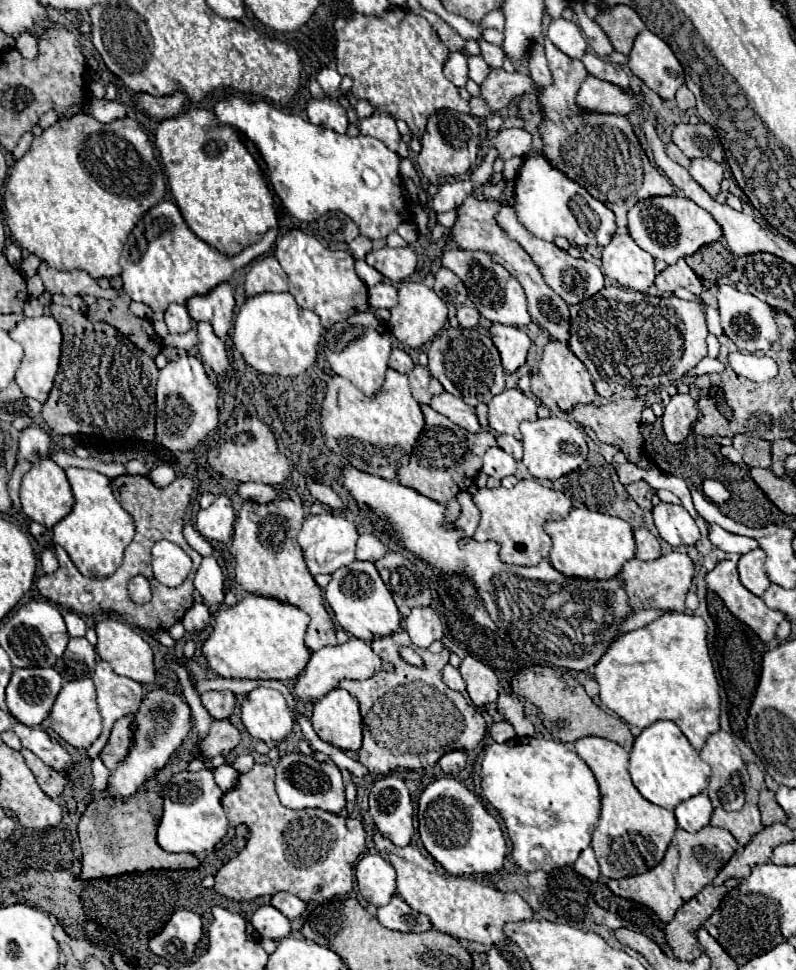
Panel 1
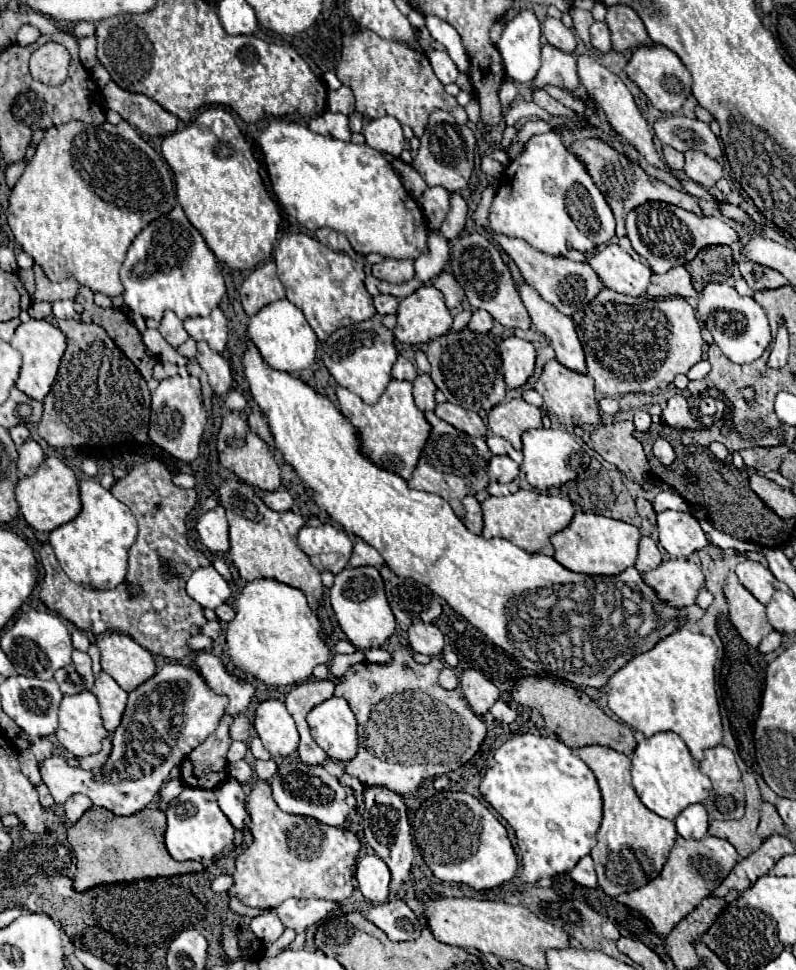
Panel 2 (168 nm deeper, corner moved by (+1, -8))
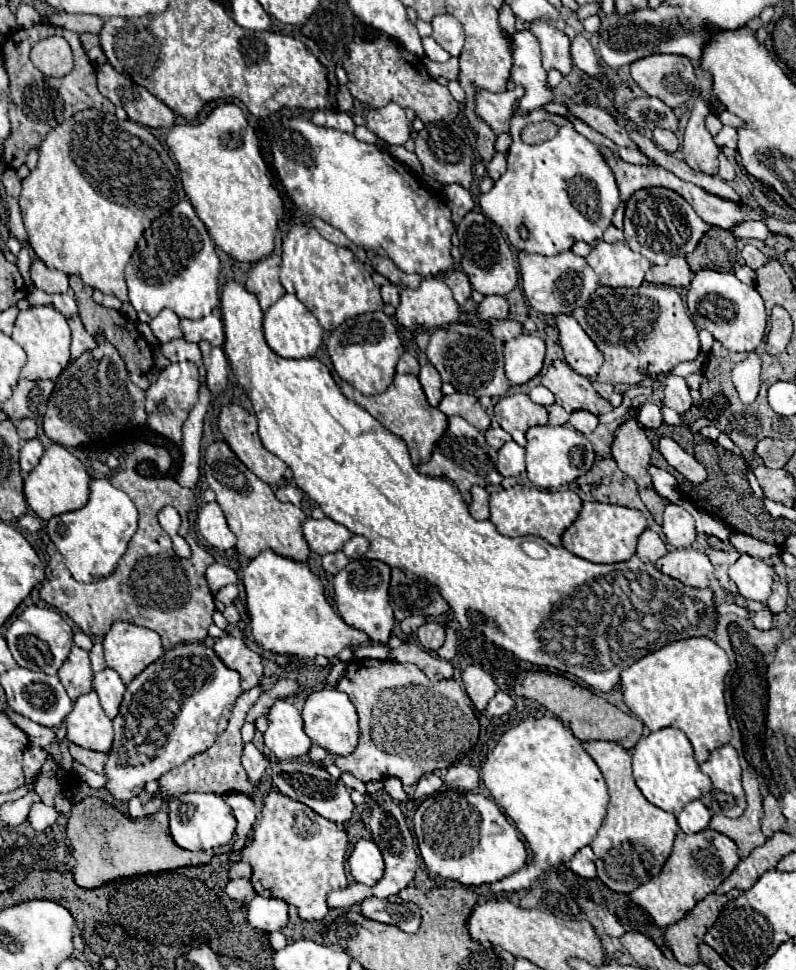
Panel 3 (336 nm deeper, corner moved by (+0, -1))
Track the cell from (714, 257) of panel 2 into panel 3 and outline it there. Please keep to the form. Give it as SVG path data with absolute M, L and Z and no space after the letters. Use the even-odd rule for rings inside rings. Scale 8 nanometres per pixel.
M712 226L702 240L698 242L696 250L686 256L690 270L716 270L716 272L732 272L732 264L736 262L736 240L730 230L720 230Z

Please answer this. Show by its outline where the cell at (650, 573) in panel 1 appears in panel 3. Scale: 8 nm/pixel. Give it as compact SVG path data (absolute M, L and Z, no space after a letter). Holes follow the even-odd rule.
M692 548L670 550L654 564L662 574L680 580L690 588L706 588L710 584L712 564L706 554Z

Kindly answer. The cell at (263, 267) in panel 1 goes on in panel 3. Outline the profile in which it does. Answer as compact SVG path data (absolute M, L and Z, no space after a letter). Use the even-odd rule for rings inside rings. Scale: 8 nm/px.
M270 254L268 258L260 260L248 274L246 290L258 298L262 312L266 312L280 296L286 294L284 286L278 280L278 270L280 254Z

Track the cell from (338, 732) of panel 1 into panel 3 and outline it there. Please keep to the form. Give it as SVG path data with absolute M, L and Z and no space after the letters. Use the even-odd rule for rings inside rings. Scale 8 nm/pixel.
M322 688L322 690L312 692L304 702L302 718L304 718L304 730L314 744L322 746L324 750L336 756L354 752L358 744L358 714L356 714L354 704L344 692L336 688Z

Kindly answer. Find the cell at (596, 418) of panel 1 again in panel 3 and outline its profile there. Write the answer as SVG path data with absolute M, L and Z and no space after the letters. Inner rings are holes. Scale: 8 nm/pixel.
M626 420L614 430L614 440L610 446L612 458L616 460L618 468L640 486L652 484L648 474L652 450L654 448L638 420Z

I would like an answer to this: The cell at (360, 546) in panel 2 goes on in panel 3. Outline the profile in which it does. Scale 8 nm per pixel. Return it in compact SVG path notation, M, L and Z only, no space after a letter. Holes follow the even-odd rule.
M352 536L352 538L344 544L342 552L344 552L350 560L358 560L358 558L362 558L362 556L368 552L368 548L370 548L370 542L368 542L364 536Z

